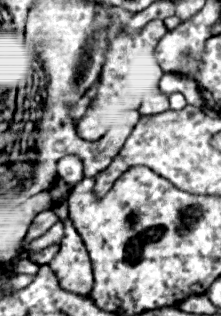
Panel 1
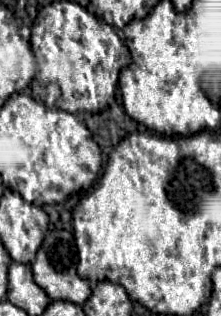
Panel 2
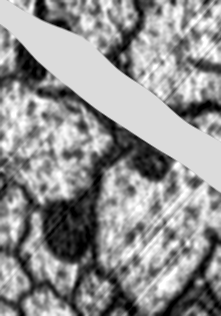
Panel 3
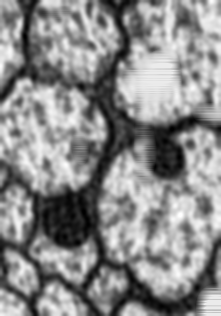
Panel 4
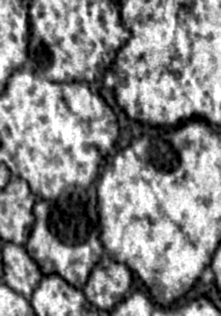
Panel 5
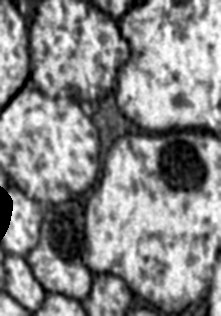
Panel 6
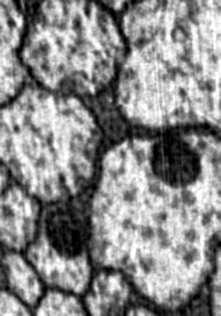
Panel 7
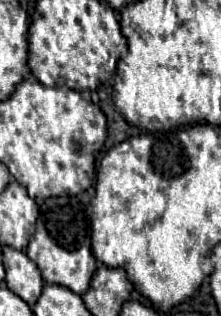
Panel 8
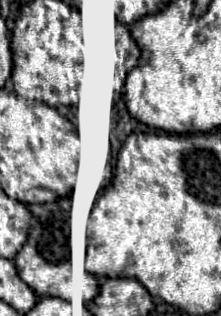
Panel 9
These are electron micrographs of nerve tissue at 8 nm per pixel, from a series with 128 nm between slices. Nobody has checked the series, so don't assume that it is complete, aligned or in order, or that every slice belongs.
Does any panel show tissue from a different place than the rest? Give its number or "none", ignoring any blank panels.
1

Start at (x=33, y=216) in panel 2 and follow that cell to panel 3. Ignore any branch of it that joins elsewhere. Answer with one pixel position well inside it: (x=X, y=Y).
(x=6, y=219)

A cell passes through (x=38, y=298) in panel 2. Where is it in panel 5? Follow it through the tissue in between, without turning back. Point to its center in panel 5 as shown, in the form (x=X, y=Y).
(x=22, y=274)

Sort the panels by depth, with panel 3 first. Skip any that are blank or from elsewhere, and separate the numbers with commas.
3, 5, 4, 8, 7, 6, 9, 2

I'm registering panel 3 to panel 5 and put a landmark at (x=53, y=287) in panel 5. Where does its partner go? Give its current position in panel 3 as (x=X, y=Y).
(x=43, y=300)

